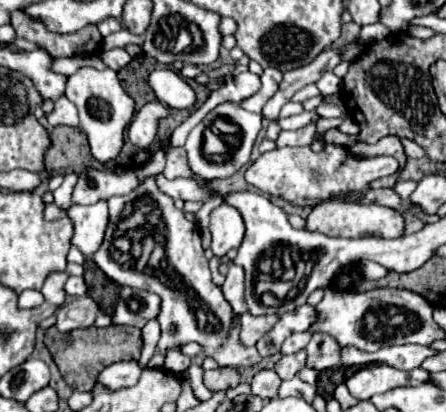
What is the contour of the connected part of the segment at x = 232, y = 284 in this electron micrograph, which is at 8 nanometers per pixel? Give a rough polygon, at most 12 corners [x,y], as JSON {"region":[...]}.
{"region":[[231,264],[221,286],[235,314],[249,312],[243,296],[243,268]]}

